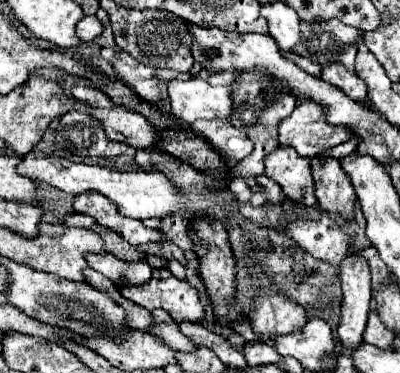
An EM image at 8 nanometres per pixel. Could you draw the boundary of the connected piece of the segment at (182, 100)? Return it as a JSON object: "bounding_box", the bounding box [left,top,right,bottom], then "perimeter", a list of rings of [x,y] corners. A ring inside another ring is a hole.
{"bounding_box":[168,78,232,124],"perimeter":[[[204,78],[170,80],[168,96],[172,102],[172,114],[186,124],[194,124],[200,118],[230,118],[232,94],[226,86],[210,86]]]}

